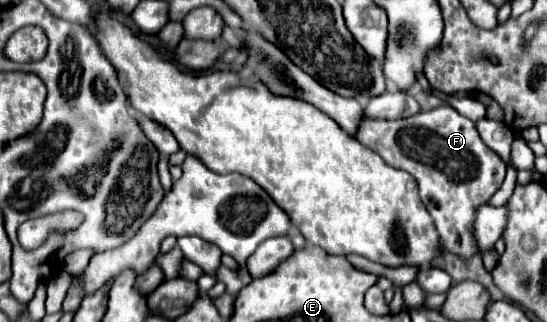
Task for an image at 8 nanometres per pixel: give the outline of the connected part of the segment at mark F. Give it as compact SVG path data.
M438 106L402 120L364 118L356 138L380 154L386 164L416 178L420 198L436 222L442 248L446 252L458 254L462 258L478 252L470 230L474 212L502 186L506 164L482 142L472 120L460 116L452 106Z

